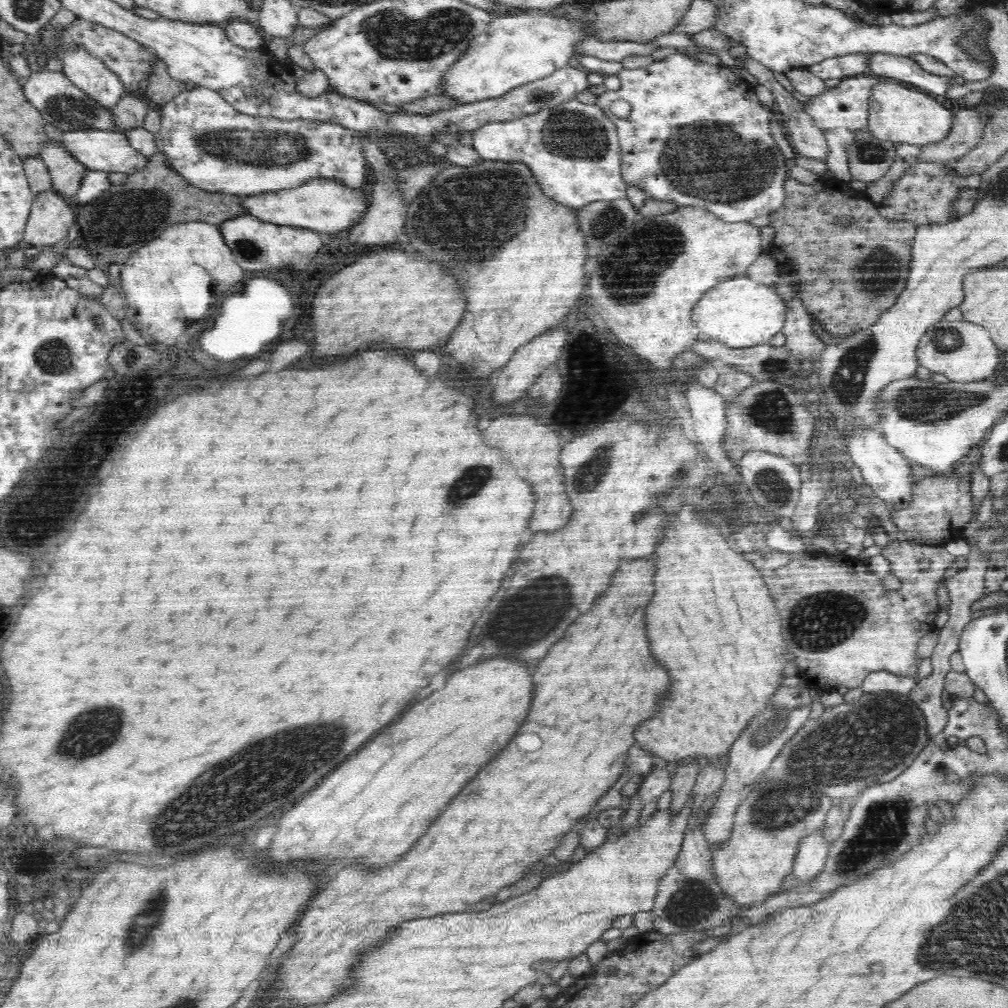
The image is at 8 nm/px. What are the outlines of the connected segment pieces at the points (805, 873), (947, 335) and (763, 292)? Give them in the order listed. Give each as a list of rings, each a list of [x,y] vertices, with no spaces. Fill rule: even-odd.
[[[823,832],[815,833],[801,841],[793,865],[793,874],[799,884],[806,884],[824,871],[829,846]]]
[[[942,320],[928,328],[918,348],[916,348],[918,365],[929,371],[944,374],[948,380],[957,383],[982,381],[993,374],[998,366],[998,348],[990,334],[978,324],[966,320],[947,322]]]
[[[746,274],[724,280],[720,286],[708,290],[708,296],[702,296],[695,304],[692,321],[701,333],[708,334],[711,340],[722,342],[730,348],[749,348],[768,343],[773,336],[784,329],[786,322],[786,305],[774,288],[758,283]]]

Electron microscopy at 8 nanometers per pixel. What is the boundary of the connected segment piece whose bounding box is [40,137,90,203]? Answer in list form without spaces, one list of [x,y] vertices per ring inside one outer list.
[[[59,137],[48,138],[41,146],[40,157],[46,163],[48,173],[52,177],[53,190],[72,203],[71,198],[77,198],[80,183],[90,170],[80,163],[76,156],[70,155],[68,148],[60,144]]]

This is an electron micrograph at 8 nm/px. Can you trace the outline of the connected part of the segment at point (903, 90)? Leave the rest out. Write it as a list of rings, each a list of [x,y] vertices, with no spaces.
[[[880,78],[871,88],[869,94],[868,131],[878,140],[888,140],[896,144],[908,143],[924,146],[940,142],[950,134],[954,126],[952,111],[946,109],[941,102],[927,93],[906,87],[906,84],[884,82]]]

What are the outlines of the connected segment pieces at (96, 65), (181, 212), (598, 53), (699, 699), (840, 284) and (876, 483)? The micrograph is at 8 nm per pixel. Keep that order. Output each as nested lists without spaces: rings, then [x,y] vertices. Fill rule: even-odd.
[[[75,44],[74,48],[66,50],[62,56],[62,64],[64,74],[72,83],[110,111],[126,92],[124,83],[116,72],[110,71],[100,57]]]
[[[156,152],[147,166],[127,175],[122,184],[111,185],[98,199],[91,200],[78,210],[76,224],[82,229],[86,250],[100,256],[103,266],[111,263],[122,266],[142,244],[160,236],[165,228],[186,221],[204,220],[221,225],[225,220],[245,214],[241,200],[244,196],[208,192],[185,182],[169,168],[163,153]]]
[[[586,37],[575,46],[575,54],[594,56],[600,60],[620,61],[626,56],[646,56],[658,50],[654,43],[634,41],[602,41],[598,38]]]
[[[672,518],[668,522],[668,526],[664,528],[664,538],[660,540],[660,546],[656,550],[656,576],[654,576],[654,596],[650,606],[646,608],[646,632],[648,632],[648,640],[650,640],[650,650],[652,656],[656,658],[656,662],[660,666],[664,666],[672,678],[670,690],[668,694],[660,700],[662,708],[658,712],[658,716],[654,716],[648,722],[638,724],[634,736],[636,736],[636,744],[644,751],[648,751],[650,755],[659,756],[666,760],[670,767],[674,767],[684,760],[697,760],[700,756],[704,756],[708,760],[714,757],[726,756],[729,754],[730,744],[732,744],[740,733],[747,727],[747,724],[767,707],[769,698],[775,693],[775,690],[782,685],[782,672],[786,668],[787,658],[784,655],[786,651],[786,643],[781,633],[780,615],[778,607],[776,607],[774,598],[768,592],[767,587],[762,579],[762,574],[749,562],[744,562],[740,554],[732,552],[730,546],[726,544],[724,536],[718,532],[718,528],[714,524],[710,524],[708,520],[694,520],[692,524],[684,524],[678,518]]]
[[[820,175],[810,185],[788,176],[784,190],[784,202],[770,214],[775,239],[767,250],[769,255],[777,261],[778,268],[790,268],[790,273],[799,279],[800,298],[806,311],[832,337],[848,337],[860,329],[873,326],[905,289],[917,226],[905,220],[881,218],[877,212],[879,204],[869,199],[866,190],[855,190],[850,181],[832,176]],[[838,217],[851,218],[851,224],[836,225],[834,222]]]
[[[852,428],[848,432],[847,450],[851,464],[859,467],[864,481],[871,486],[875,496],[886,502],[886,507],[900,504],[911,500],[911,492],[908,492],[908,480],[910,478],[910,464],[905,456],[884,440],[885,436],[879,428]]]

